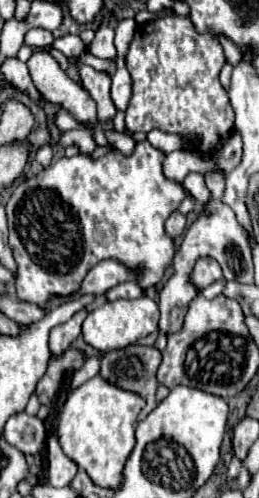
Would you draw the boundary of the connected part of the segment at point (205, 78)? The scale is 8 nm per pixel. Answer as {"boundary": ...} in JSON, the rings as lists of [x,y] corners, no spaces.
{"boundary":[[[163,17],[163,19],[155,19],[155,21],[149,21],[149,23],[143,23],[143,25],[137,25],[135,29],[135,37],[133,37],[133,43],[129,47],[129,53],[127,53],[127,71],[131,73],[131,79],[133,79],[133,97],[129,101],[129,107],[125,111],[125,125],[129,131],[143,131],[143,133],[149,133],[151,129],[159,129],[163,133],[173,133],[173,135],[179,135],[187,145],[189,149],[197,149],[201,155],[217,155],[221,153],[221,149],[227,145],[227,141],[233,137],[235,133],[235,127],[233,127],[233,109],[231,109],[231,103],[229,103],[229,97],[227,97],[227,91],[223,89],[223,85],[219,83],[219,69],[223,67],[225,63],[225,55],[223,55],[223,49],[219,45],[219,41],[211,35],[211,33],[199,33],[191,19],[189,17]]]}

